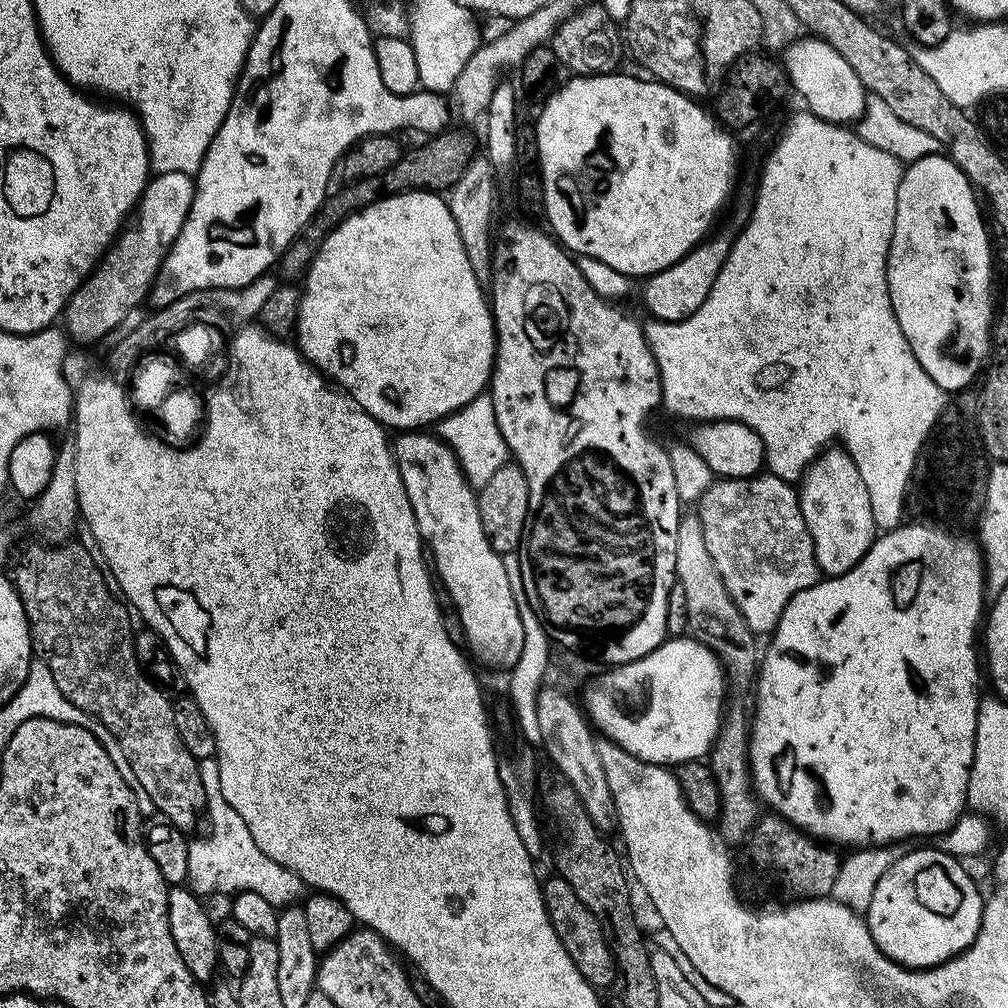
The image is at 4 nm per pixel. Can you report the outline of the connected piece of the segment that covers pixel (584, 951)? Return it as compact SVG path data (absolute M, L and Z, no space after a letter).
M553 875L553 880L544 880L544 909L548 911L548 921L554 926L562 946L566 946L566 954L578 966L582 978L597 990L612 988L616 982L616 959L612 956L610 946L604 941L602 926L598 926L598 918L578 902L578 894L570 890L570 886L560 875Z

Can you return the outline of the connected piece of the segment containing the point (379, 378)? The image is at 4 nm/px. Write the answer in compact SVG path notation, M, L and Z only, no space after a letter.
M425 190L385 196L384 199L366 206L361 212L347 216L332 229L325 240L319 241L312 264L302 280L294 343L304 359L315 364L335 387L347 392L351 400L358 402L358 406L362 406L362 410L366 410L366 414L383 424L385 429L424 430L429 427L427 424L435 425L450 413L457 412L489 387L496 363L496 326L492 323L489 297L485 289L483 292L480 288L483 288L482 282L477 278L474 266L470 266L470 258L466 258L466 246L462 246L458 226L454 226L454 218L443 195Z

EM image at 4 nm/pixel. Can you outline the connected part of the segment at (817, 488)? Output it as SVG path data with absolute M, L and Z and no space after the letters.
M829 446L816 457L808 467L798 484L800 509L802 518L806 518L806 530L810 530L810 538L814 542L814 558L816 565L825 577L846 574L870 550L878 535L874 510L870 506L870 490L866 490L866 482L862 482L862 474L858 466L854 466L852 455L839 446Z

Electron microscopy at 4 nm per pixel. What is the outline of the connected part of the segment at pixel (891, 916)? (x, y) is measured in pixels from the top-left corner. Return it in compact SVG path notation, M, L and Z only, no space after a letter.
M937 846L916 848L913 852L905 851L878 878L878 886L874 886L874 898L870 898L870 906L866 913L866 923L874 942L894 962L906 968L923 970L935 968L954 956L959 956L974 942L980 929L980 919L984 917L985 897L980 896L972 876L963 868L961 861Z

